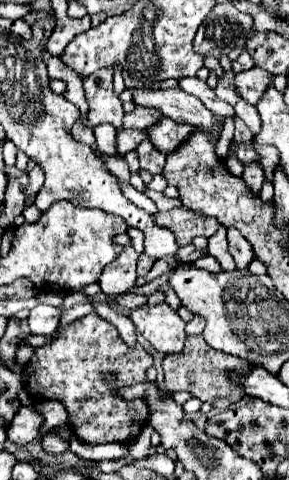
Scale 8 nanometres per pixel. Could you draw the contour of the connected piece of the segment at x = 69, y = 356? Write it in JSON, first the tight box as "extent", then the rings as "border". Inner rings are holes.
{"extent":[22,313,154,445],"border":[[[90,313],[82,319],[76,319],[64,327],[60,327],[50,343],[34,349],[30,363],[26,363],[22,367],[22,383],[24,383],[26,393],[34,401],[60,401],[66,407],[68,425],[72,427],[72,433],[82,443],[88,443],[88,445],[132,443],[132,439],[136,439],[140,435],[140,431],[144,429],[144,425],[148,421],[146,401],[142,401],[142,397],[134,399],[134,401],[126,401],[120,397],[118,388],[144,383],[146,369],[152,365],[154,365],[152,355],[140,343],[136,343],[134,347],[128,347],[112,323],[108,323],[106,319],[102,319],[96,313]],[[104,375],[115,377],[114,385],[108,383],[104,379]]]}

